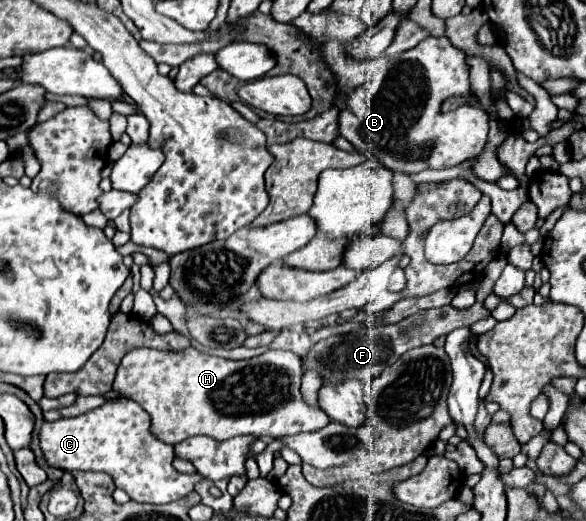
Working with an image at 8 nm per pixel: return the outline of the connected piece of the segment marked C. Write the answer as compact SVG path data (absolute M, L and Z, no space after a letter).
M116 398L104 402L100 408L80 414L76 418L60 418L56 422L44 422L40 428L40 450L44 460L52 468L60 470L92 470L92 472L106 472L114 478L116 488L122 488L130 500L136 502L150 502L150 504L168 504L174 500L184 498L202 480L200 474L180 474L172 466L172 446L156 440L150 432L150 416L140 408L140 404L128 398Z

